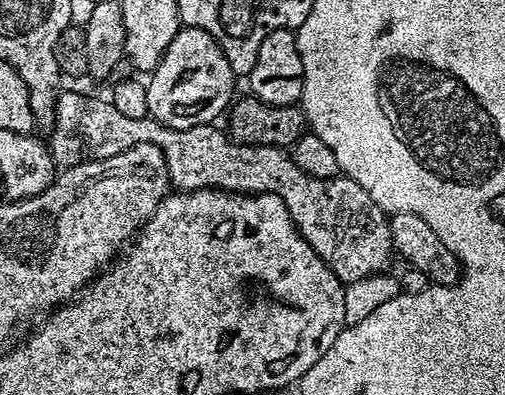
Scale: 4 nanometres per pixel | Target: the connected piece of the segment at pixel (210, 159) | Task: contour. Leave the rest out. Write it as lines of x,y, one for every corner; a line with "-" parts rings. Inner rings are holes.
61,90
56,101
56,118
51,124
52,139
50,150
52,160
57,168
67,169
77,167
80,163
91,163
94,159
109,159
136,143
156,143
162,149
164,160
168,166
168,178
173,188
182,191
207,191
219,189
234,191
241,195
277,195
282,197
286,209
290,209
292,223
302,233
302,237
322,257
322,261
336,274
341,283
351,285
376,275
388,267
388,262
394,259
391,241
391,225
389,216
353,179
337,177
334,179
319,179
310,177
292,159
285,148
270,145
244,144
233,141
227,130
219,126
203,123
190,129
174,129
163,127
160,122
151,117
146,119
131,119
123,113
118,113
107,98
99,99
96,95
83,95
80,91

